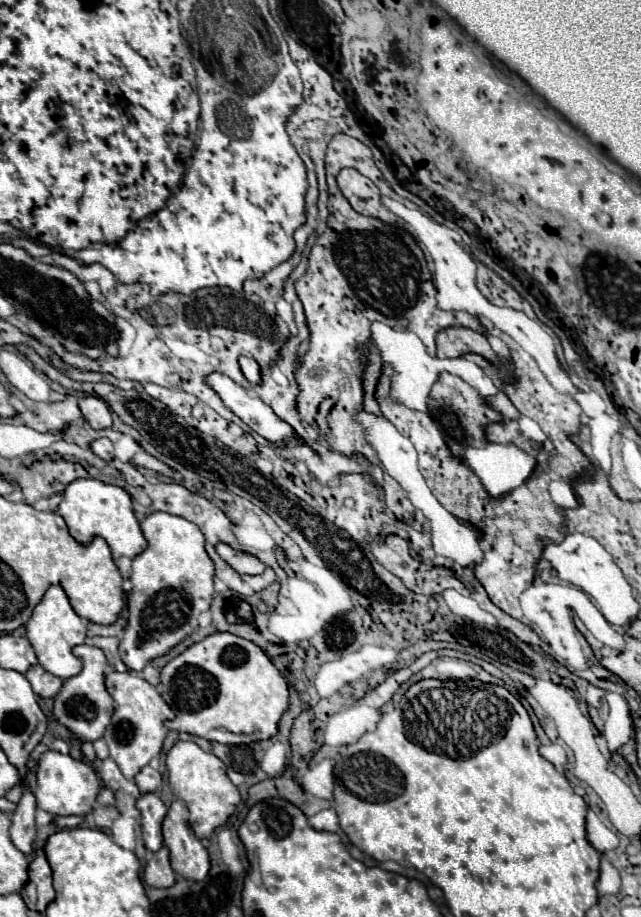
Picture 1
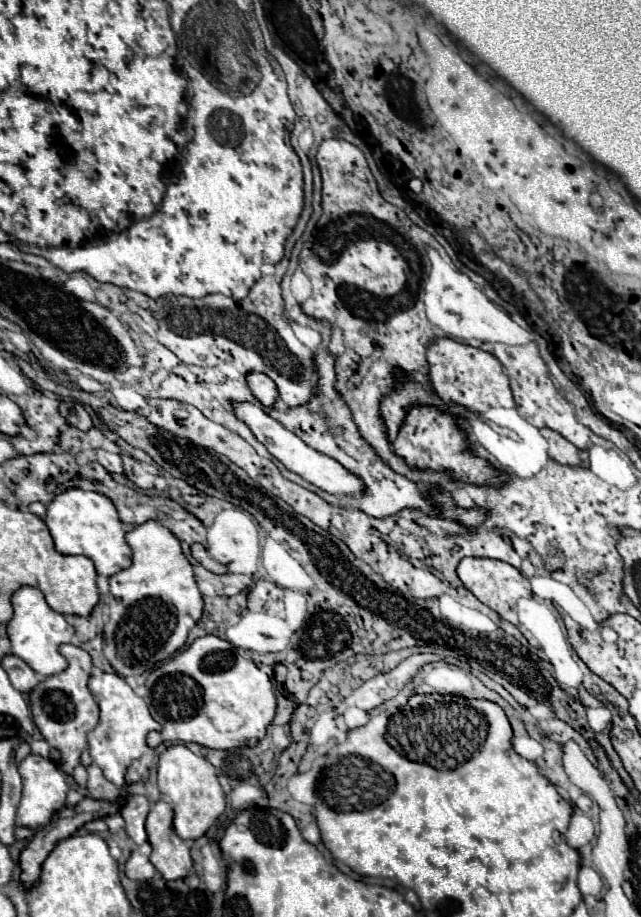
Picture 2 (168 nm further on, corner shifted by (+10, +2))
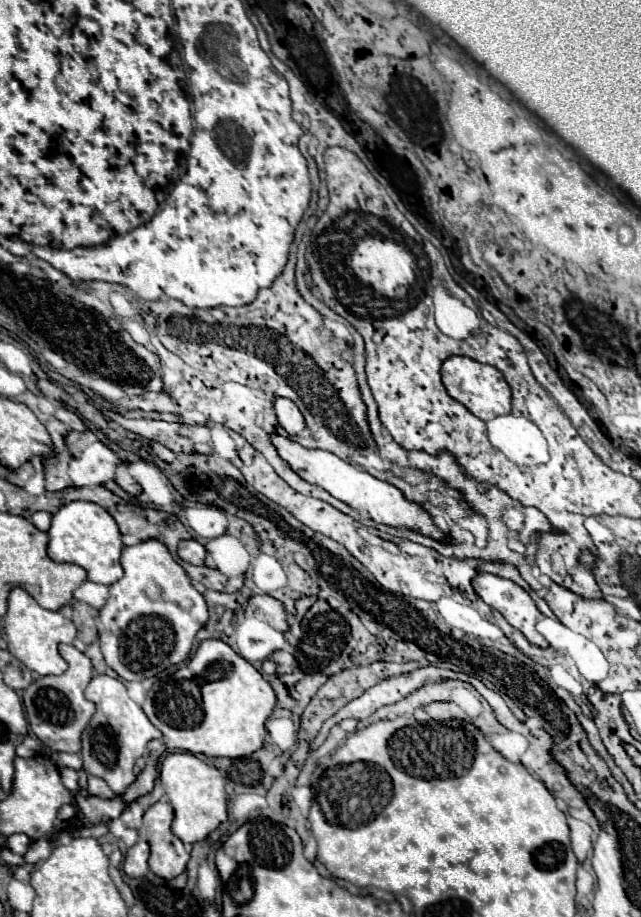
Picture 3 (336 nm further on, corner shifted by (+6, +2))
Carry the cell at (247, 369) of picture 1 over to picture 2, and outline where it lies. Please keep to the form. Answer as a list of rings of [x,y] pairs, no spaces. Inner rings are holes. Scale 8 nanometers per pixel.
[[[248,372],[248,374],[246,374],[246,382],[248,382],[252,394],[254,394],[264,406],[274,404],[278,392],[276,392],[274,382],[272,382],[266,374],[262,374],[262,372]]]

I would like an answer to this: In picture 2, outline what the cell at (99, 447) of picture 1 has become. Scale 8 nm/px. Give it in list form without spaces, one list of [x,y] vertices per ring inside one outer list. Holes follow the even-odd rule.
[[[98,448],[98,450],[96,450],[96,458],[98,458],[98,462],[100,462],[108,472],[112,472],[112,474],[122,472],[122,460],[120,460],[118,454],[112,454],[112,452],[106,452],[106,450]]]

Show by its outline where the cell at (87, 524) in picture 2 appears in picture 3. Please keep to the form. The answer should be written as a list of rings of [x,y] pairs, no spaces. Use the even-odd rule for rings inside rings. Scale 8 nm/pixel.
[[[90,502],[64,504],[52,516],[48,538],[50,538],[48,556],[54,562],[78,564],[80,568],[86,570],[86,576],[90,582],[110,586],[122,578],[122,566],[120,566],[120,552],[124,548],[122,534],[118,532],[114,518],[102,506],[90,504]]]

